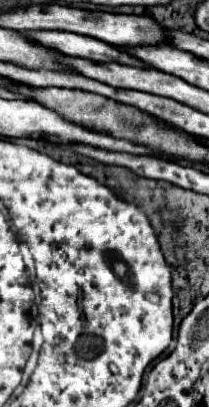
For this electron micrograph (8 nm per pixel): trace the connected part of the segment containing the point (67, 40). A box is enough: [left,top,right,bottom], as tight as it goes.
[28,31,146,67]

